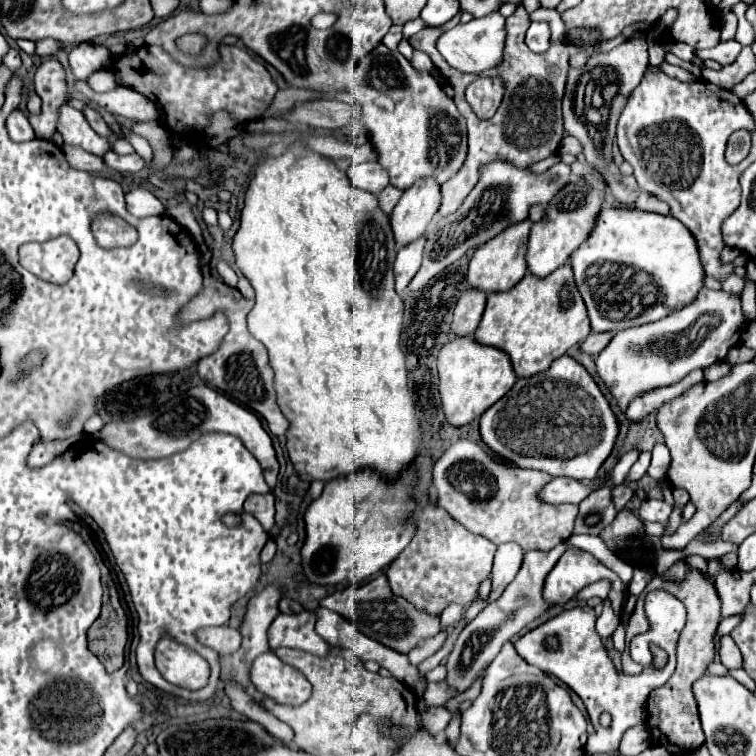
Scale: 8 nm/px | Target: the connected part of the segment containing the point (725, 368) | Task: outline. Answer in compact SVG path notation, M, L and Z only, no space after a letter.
M721 361L705 369L705 380L717 381L717 379L721 379L721 377L729 375L729 373L731 373L731 365L727 365L727 363Z

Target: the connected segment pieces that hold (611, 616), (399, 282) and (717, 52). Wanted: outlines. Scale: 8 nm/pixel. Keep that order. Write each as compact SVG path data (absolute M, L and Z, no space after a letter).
M605 599L603 601L603 611L601 611L599 619L597 619L597 633L603 639L607 639L607 637L611 637L615 633L617 625L619 625L619 615L615 615L615 611L611 607L611 601Z
M423 235L417 241L405 245L403 249L399 249L399 253L397 253L397 261L395 261L395 291L399 295L405 291L405 287L409 285L409 281L413 279L413 275L421 267L425 241L427 241L427 237Z
M731 39L727 43L719 43L711 49L701 49L697 55L699 55L699 59L715 59L721 65L729 65L737 59L741 49L742 45L737 43L735 39Z

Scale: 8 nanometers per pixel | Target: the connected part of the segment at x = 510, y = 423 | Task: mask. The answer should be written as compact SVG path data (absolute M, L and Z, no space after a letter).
M559 357L551 363L547 371L531 377L521 377L495 405L491 405L479 419L481 441L503 461L521 469L545 471L553 477L573 477L573 479L593 479L597 469L609 457L615 437L617 419L599 391L593 377L571 357Z

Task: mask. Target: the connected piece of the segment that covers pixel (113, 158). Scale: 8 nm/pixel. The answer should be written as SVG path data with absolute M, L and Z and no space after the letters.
M109 151L107 155L103 155L103 161L107 163L107 167L111 169L117 169L117 171L127 171L127 173L137 173L141 167L143 167L143 159L133 153L133 155L117 155L113 151Z

